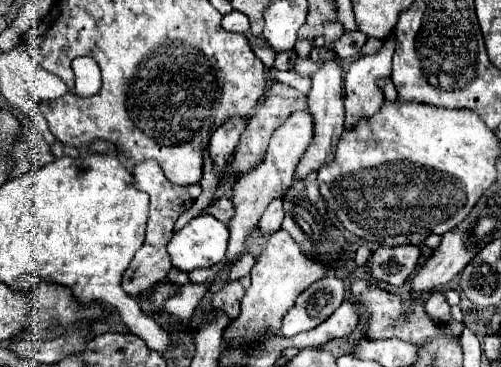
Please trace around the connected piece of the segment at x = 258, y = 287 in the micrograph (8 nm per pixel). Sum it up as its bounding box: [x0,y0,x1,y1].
[224,230,326,348]

